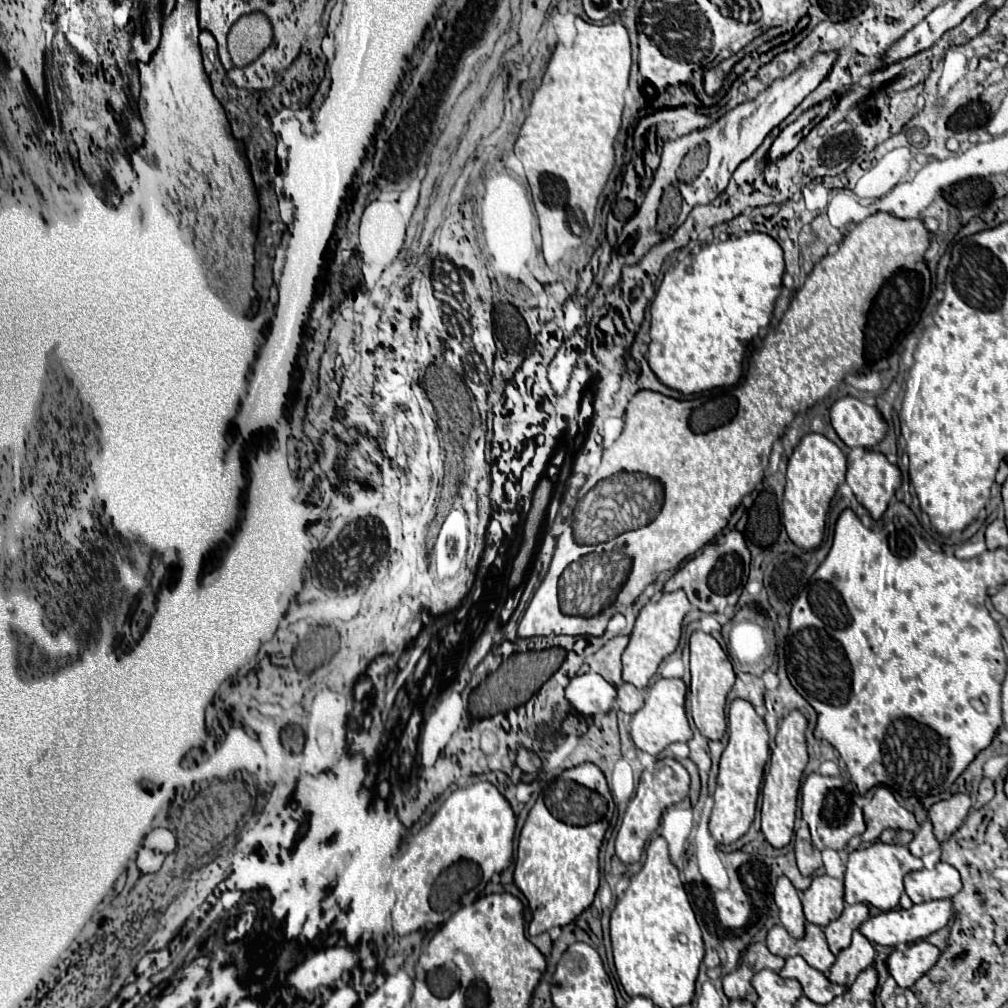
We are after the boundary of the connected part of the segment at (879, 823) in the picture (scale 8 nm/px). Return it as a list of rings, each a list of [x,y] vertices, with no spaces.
[[[879,786],[875,790],[871,802],[863,806],[863,814],[867,830],[861,834],[861,838],[865,842],[875,842],[885,828],[901,828],[909,832],[917,828],[915,816],[903,806],[899,806],[899,802],[885,786]]]

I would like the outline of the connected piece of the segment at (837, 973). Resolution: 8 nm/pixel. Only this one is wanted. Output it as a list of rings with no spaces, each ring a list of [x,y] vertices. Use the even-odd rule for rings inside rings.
[[[855,930],[851,944],[837,954],[837,960],[827,972],[827,978],[833,984],[851,986],[857,974],[865,970],[873,962],[873,958],[875,958],[875,948],[859,930]]]

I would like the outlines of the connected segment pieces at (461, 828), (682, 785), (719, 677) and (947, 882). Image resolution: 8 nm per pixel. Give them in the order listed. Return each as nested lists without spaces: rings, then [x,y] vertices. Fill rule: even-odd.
[[[477,782],[467,788],[457,788],[451,792],[451,796],[443,802],[443,806],[437,810],[437,814],[431,818],[429,824],[421,828],[421,834],[415,834],[413,840],[409,842],[407,850],[397,862],[397,868],[391,878],[391,886],[397,894],[397,904],[393,908],[393,930],[397,936],[407,936],[411,932],[417,932],[427,920],[433,924],[445,922],[445,916],[437,914],[429,906],[429,890],[431,884],[435,882],[437,874],[441,874],[445,868],[459,860],[473,860],[481,866],[482,884],[486,884],[495,872],[503,872],[507,866],[513,863],[514,837],[516,829],[516,816],[509,806],[509,802],[499,794],[499,790],[491,782]]]
[[[671,758],[671,764],[665,762],[665,768],[661,768],[661,770],[655,768],[653,772],[645,770],[641,774],[637,792],[635,792],[635,796],[631,798],[631,802],[629,802],[629,806],[625,810],[625,816],[623,816],[623,822],[621,822],[621,828],[617,832],[617,840],[615,840],[615,852],[625,864],[633,864],[633,862],[637,862],[641,858],[645,842],[648,842],[651,834],[655,832],[655,828],[659,826],[661,812],[669,804],[673,806],[673,804],[681,802],[683,798],[687,797],[687,792],[689,792],[689,774],[673,758]]]
[[[701,630],[691,634],[689,640],[691,646],[691,716],[695,720],[695,726],[699,732],[709,740],[721,740],[725,734],[727,722],[725,722],[725,698],[735,684],[735,672],[729,662],[729,656],[719,646],[719,642]]]
[[[939,862],[933,870],[921,868],[905,876],[905,892],[913,904],[953,898],[959,890],[961,890],[959,872],[945,862]]]

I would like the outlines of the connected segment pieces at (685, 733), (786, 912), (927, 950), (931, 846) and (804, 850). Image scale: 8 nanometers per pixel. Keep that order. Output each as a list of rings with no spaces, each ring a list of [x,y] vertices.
[[[659,678],[651,688],[649,696],[639,712],[633,714],[631,722],[631,738],[635,746],[651,756],[657,756],[661,750],[665,750],[673,742],[687,742],[691,738],[691,728],[687,724],[685,716],[685,684],[683,680],[667,680]]]
[[[781,876],[773,890],[773,899],[779,908],[779,918],[783,928],[793,938],[803,938],[805,935],[805,916],[799,890],[789,882],[789,878]]]
[[[919,940],[905,948],[895,948],[887,956],[885,966],[901,988],[909,988],[921,974],[925,974],[937,962],[937,958],[939,950],[933,944]]]
[[[923,824],[921,830],[915,834],[915,838],[913,838],[911,844],[909,844],[911,854],[917,856],[917,858],[921,858],[923,854],[933,852],[933,850],[937,850],[937,848],[939,848],[939,842],[937,842],[937,838],[933,836],[931,824]]]
[[[803,822],[795,832],[795,856],[801,874],[811,876],[821,866],[821,852],[811,844],[809,826]]]

